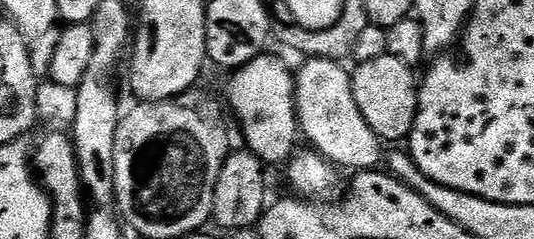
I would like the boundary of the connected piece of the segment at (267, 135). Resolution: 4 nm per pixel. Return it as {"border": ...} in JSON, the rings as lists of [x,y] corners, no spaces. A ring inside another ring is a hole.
{"border":[[[259,56],[244,66],[239,66],[229,76],[230,78],[230,106],[242,125],[242,134],[246,137],[245,149],[255,154],[263,164],[270,162],[289,163],[295,153],[294,145],[300,142],[298,128],[298,109],[294,107],[294,74],[278,58]]]}

